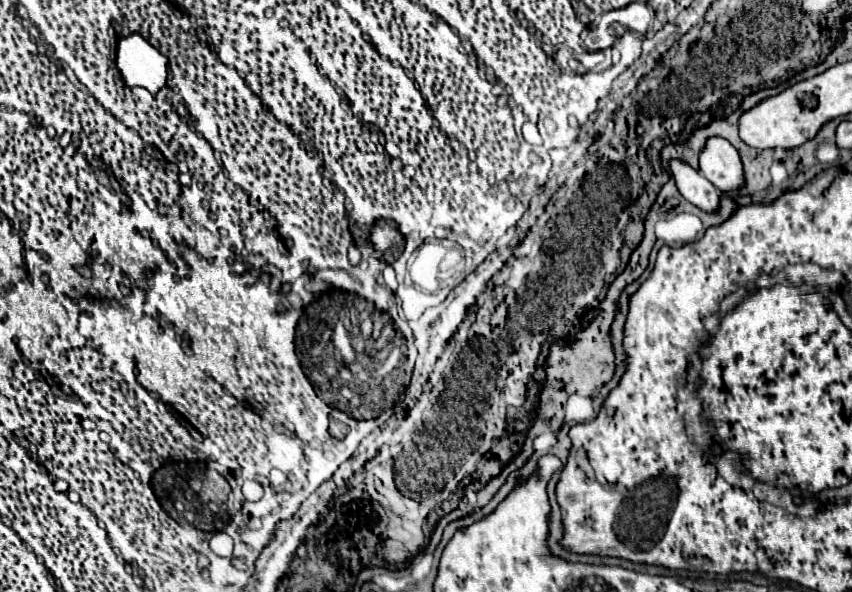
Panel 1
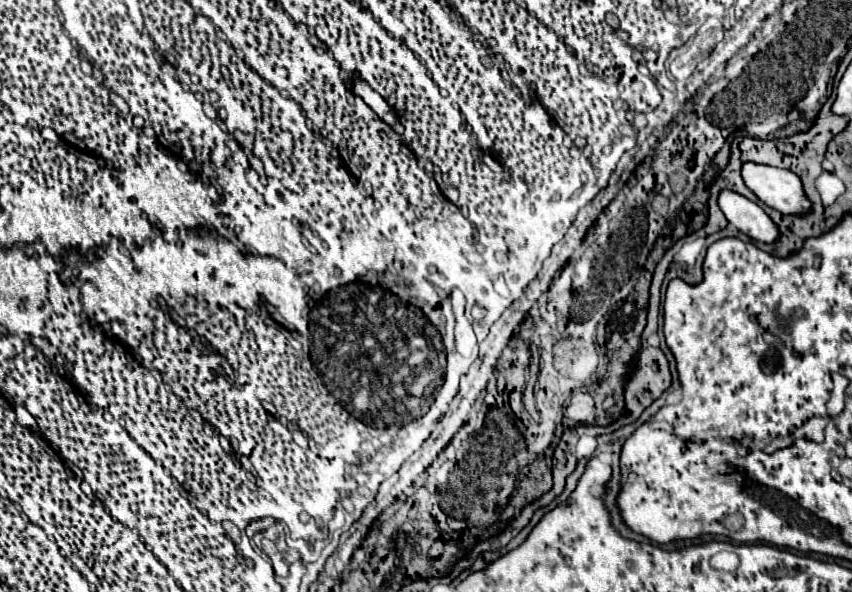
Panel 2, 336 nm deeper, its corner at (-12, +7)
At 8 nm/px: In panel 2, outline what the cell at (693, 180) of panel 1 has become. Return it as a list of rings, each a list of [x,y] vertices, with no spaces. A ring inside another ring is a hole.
[[[722,189],[718,195],[718,207],[722,209],[728,223],[732,223],[750,239],[772,243],[778,237],[778,229],[772,219],[744,195],[730,189]]]

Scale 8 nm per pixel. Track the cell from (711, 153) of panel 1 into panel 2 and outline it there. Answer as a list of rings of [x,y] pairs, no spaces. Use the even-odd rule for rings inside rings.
[[[746,161],[740,173],[746,187],[768,207],[786,215],[808,211],[810,203],[804,199],[804,189],[796,173],[752,161]]]

